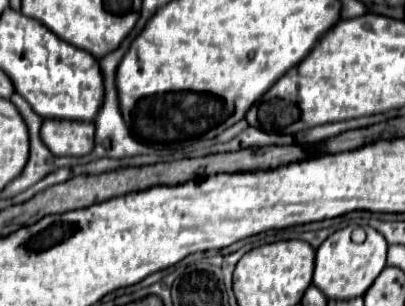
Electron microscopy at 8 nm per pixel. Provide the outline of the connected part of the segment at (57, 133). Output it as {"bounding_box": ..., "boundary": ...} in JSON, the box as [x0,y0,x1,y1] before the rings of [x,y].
{"bounding_box":[41,119,95,157],"boundary":[[[45,119],[41,139],[57,157],[85,157],[93,151],[95,125],[89,121]]]}

